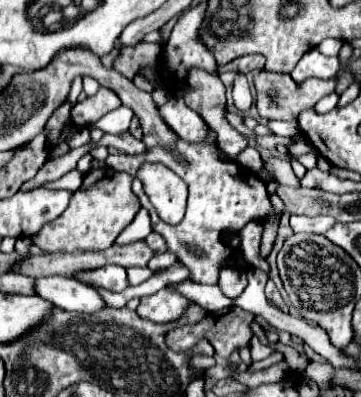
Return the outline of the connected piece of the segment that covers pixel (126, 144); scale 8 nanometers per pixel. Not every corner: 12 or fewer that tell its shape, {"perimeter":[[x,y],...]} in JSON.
{"perimeter":[[103,135],[99,143],[127,153],[143,155],[145,143],[131,137],[121,135]]}

